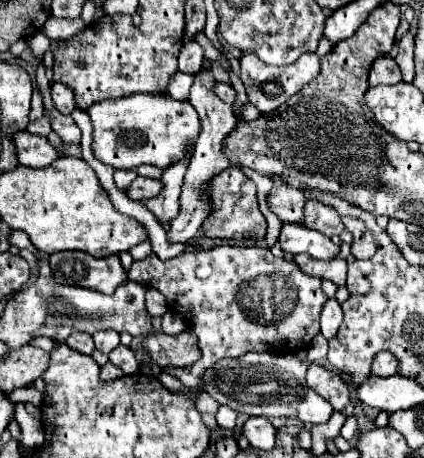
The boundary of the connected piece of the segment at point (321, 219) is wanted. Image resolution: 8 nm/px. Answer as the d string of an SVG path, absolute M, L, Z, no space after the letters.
M306 199L304 207L304 227L316 229L324 233L326 237L340 235L344 231L344 223L340 221L340 215L334 207L318 203L314 199Z

